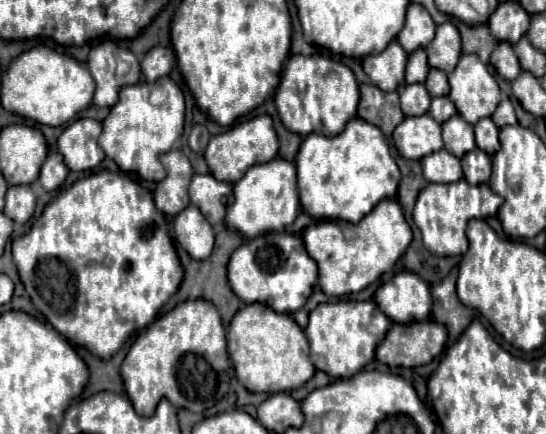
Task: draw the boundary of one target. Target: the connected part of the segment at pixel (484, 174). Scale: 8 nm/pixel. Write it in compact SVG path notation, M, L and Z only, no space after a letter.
M474 149L462 157L462 169L464 169L464 179L470 185L488 183L492 173L492 159L482 149Z

